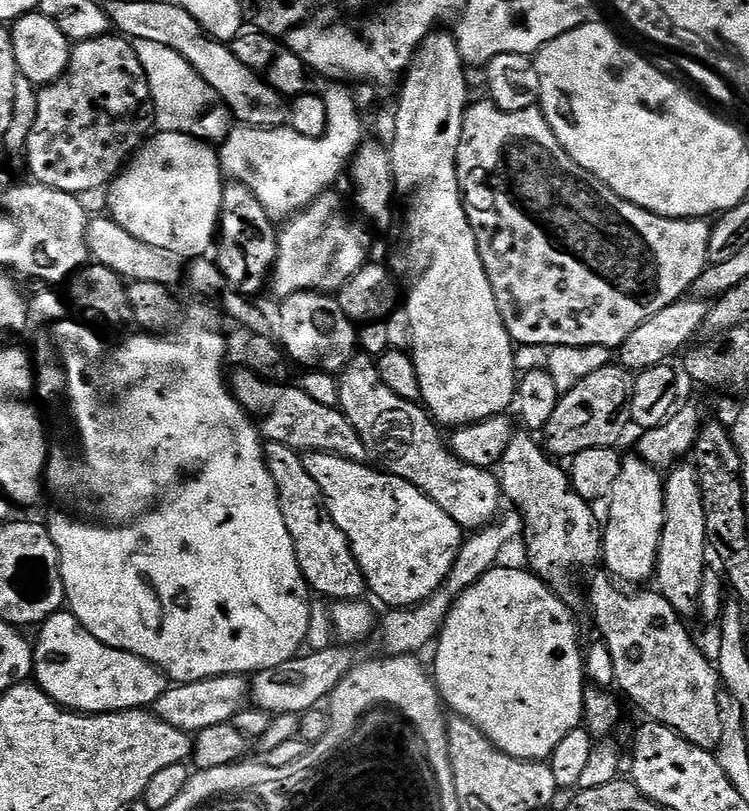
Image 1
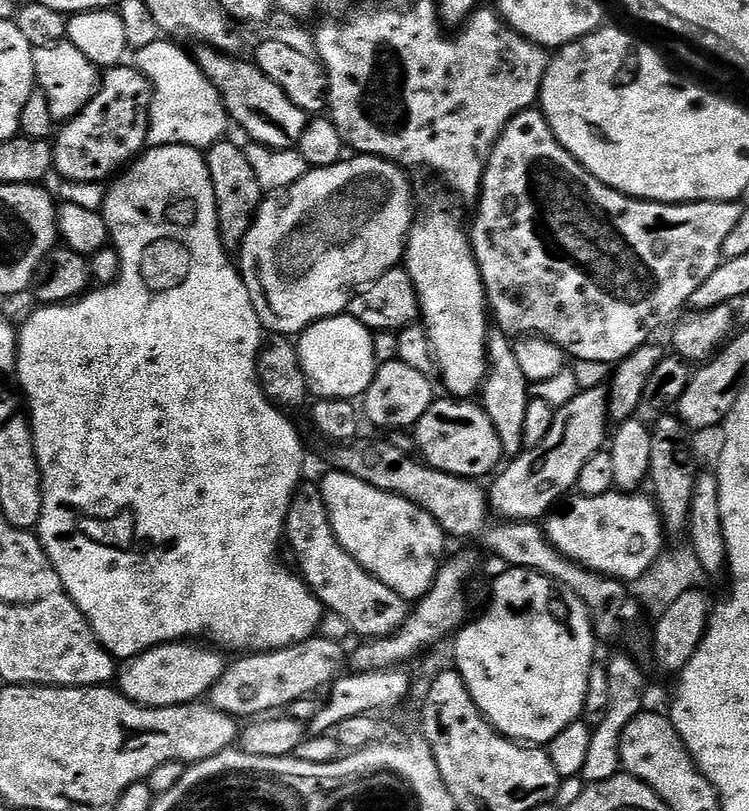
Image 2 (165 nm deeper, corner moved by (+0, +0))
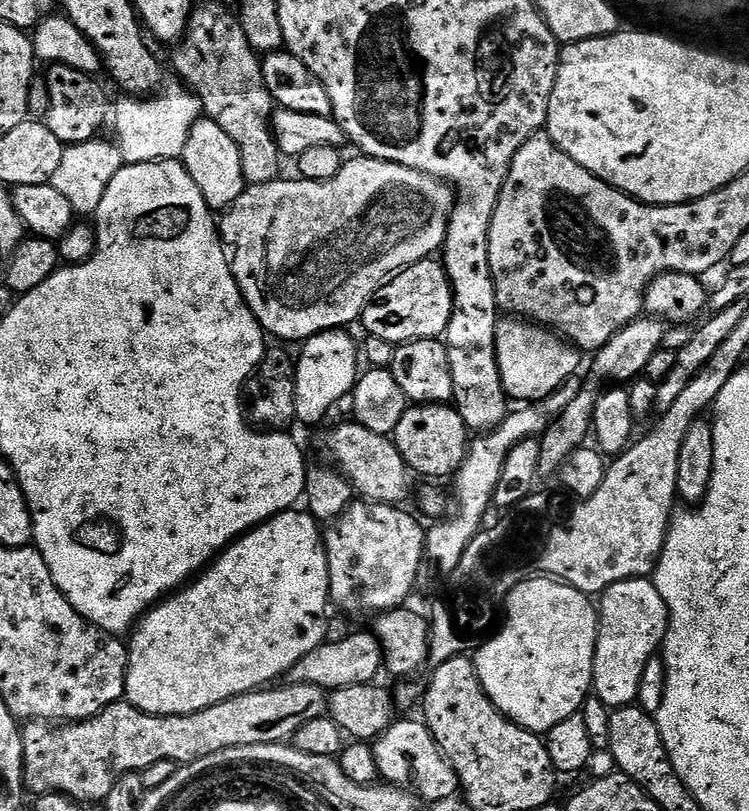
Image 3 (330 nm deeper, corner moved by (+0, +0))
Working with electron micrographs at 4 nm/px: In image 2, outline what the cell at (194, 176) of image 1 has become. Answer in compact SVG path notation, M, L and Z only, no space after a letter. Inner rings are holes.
M181 144L158 146L157 148L149 147L143 155L131 161L123 169L122 174L117 175L111 181L111 184L104 193L102 215L108 227L111 247L115 248L116 253L120 256L120 275L116 277L116 283L97 287L95 289L97 292L89 290L83 296L66 304L50 304L37 307L30 319L19 329L16 341L16 378L19 391L22 393L22 396L24 392L25 398L28 399L28 408L32 411L32 416L30 415L32 441L36 451L36 461L40 467L40 488L44 491L42 514L38 525L40 545L44 547L44 552L52 563L53 570L58 574L64 591L78 606L78 610L92 627L92 633L100 640L101 646L121 661L130 660L133 656L139 656L141 652L156 648L160 644L188 642L193 638L204 638L200 636L209 636L213 640L209 640L213 645L221 646L220 644L225 644L228 648L244 648L240 650L247 650L249 653L272 652L275 648L288 648L292 644L309 640L310 637L317 635L321 631L320 619L326 616L326 609L319 598L308 589L303 579L295 571L292 571L293 573L286 572L276 558L276 555L280 552L280 544L282 548L284 523L286 522L288 507L292 501L293 493L296 492L298 485L301 483L302 477L300 475L304 472L304 444L300 441L300 434L295 426L284 417L287 415L267 400L260 389L260 383L256 377L256 359L260 353L260 345L262 343L262 325L258 314L254 310L254 302L250 298L250 290L246 290L246 282L240 277L239 267L235 263L228 264L229 249L225 248L223 242L220 241L220 227L216 221L214 186L210 182L210 170L208 169L205 153L201 149L182 146Z

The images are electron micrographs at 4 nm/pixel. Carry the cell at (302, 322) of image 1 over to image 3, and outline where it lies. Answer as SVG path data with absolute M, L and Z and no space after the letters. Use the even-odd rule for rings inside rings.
M344 330L319 332L303 341L304 349L296 360L296 419L301 425L322 423L328 411L355 388L362 372L362 356L357 341L355 344L348 334Z

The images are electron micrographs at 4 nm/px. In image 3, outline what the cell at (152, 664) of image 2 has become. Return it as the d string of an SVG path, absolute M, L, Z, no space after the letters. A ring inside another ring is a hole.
M289 510L281 512L279 516L272 517L264 524L259 524L251 532L241 534L238 539L232 541L216 559L203 569L191 582L183 585L179 590L164 597L163 601L151 608L140 617L131 633L132 644L127 645L128 650L128 677L126 678L127 703L132 704L138 710L155 716L181 716L182 714L194 714L198 710L206 710L210 706L218 706L218 702L226 702L235 696L241 696L247 692L255 692L281 678L287 677L288 671L310 650L314 650L319 644L325 643L328 632L328 608L330 609L330 593L328 591L328 555L324 549L324 536L318 521L307 510Z

